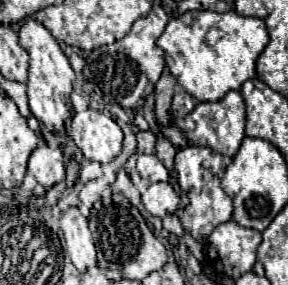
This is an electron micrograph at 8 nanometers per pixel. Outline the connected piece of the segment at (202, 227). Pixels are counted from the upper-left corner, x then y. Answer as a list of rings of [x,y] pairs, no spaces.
[[[188,145],[176,153],[174,163],[176,163],[174,167],[178,173],[176,181],[188,193],[188,199],[190,199],[190,205],[184,211],[180,211],[178,217],[184,225],[184,229],[188,229],[194,239],[206,239],[206,235],[210,235],[210,231],[214,231],[214,227],[232,219],[232,199],[220,187],[220,181],[228,167],[228,159],[224,155],[212,151],[210,147]]]

